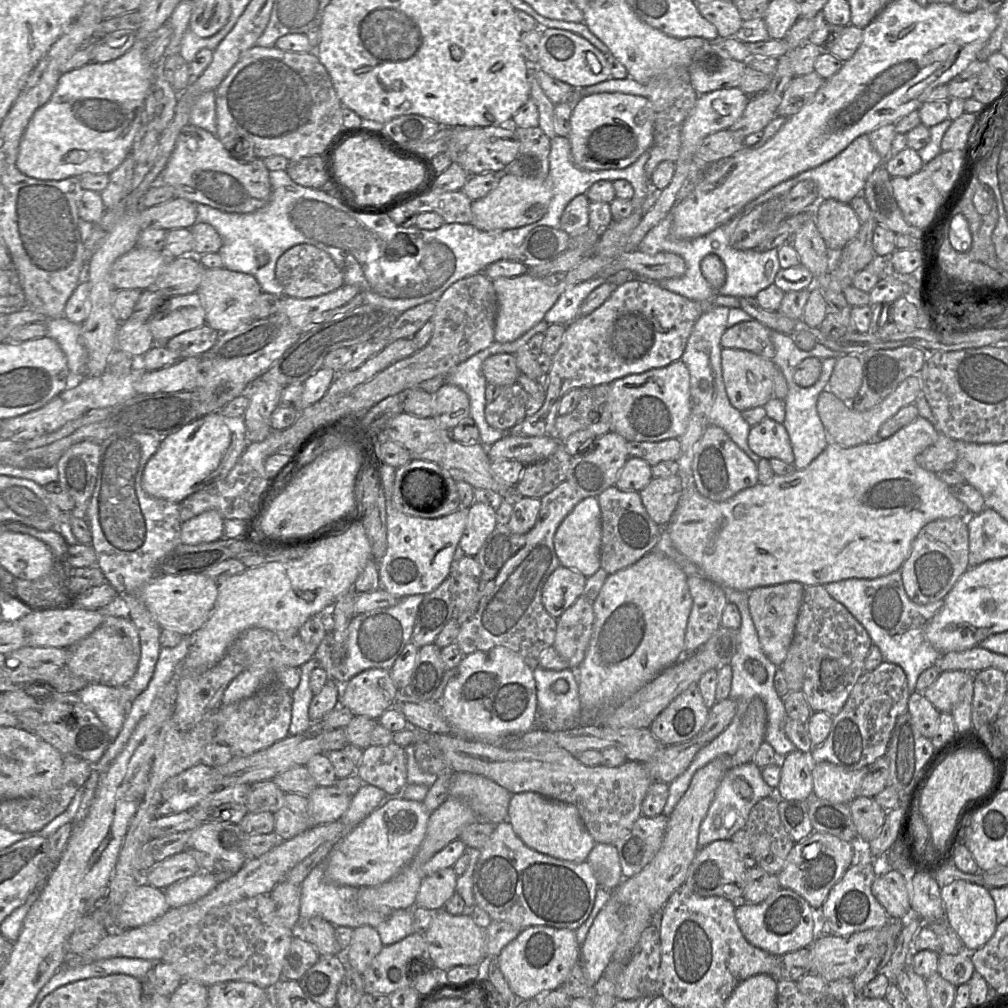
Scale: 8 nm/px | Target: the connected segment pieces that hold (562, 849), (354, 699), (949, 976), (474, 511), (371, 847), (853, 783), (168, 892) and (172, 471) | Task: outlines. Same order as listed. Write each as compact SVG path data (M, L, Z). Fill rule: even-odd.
M535 792L512 795L508 807L508 822L526 846L560 860L587 862L587 857L596 844L575 805L549 799Z
M372 668L341 685L339 704L348 708L354 716L379 719L387 709L394 706L398 691L389 671Z
M963 945L957 955L939 954L937 972L956 987L968 983L975 972L972 963L974 952Z
M474 502L468 508L466 526L459 542L465 555L475 557L496 525L495 505Z
M390 798L354 827L331 850L326 862L327 879L335 884L371 887L393 878L406 866L422 843L431 812L423 801Z
M827 761L812 764L813 796L849 804L867 772L868 767L850 771Z
M205 871L185 878L164 890L170 908L191 904L207 895L218 885L213 874Z
M221 411L207 414L161 439L158 450L148 460L142 473L142 488L152 497L180 503L190 495L227 476L248 445L242 417L228 417Z

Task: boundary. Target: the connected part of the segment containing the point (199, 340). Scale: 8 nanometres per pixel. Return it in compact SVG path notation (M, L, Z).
M205 324L169 339L165 346L185 358L201 356L215 345L220 334Z

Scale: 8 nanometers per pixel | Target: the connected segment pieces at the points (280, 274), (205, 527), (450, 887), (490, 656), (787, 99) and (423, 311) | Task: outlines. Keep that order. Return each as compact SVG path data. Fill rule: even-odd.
M298 244L284 252L276 263L275 275L283 288L284 296L294 299L319 297L345 284L343 273L331 256L311 244Z
M209 510L182 523L181 542L187 545L210 543L224 536L224 519Z
M452 867L425 876L416 897L416 906L431 911L443 909L448 899L456 892L457 878Z
M505 647L465 655L456 675L444 690L442 712L456 735L487 743L497 743L527 733L537 726L537 691L533 669L517 653Z
M815 71L795 76L782 95L782 101L778 107L778 116L789 117L797 113L815 97L824 81L825 79Z
M436 301L425 302L399 315L390 327L389 343L413 336L430 321L434 314Z

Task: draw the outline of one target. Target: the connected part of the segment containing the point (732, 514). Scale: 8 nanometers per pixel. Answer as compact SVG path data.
M693 405L687 428L683 435L678 438L681 444L681 450L677 459L679 465L678 475L682 483L681 496L670 521L665 527L662 527L662 529L669 535L673 546L693 562L705 578L721 587L749 592L757 587L772 586L787 582L799 582L803 586L808 587L813 585L825 586L828 583L849 578L875 579L883 577L901 569L903 563L910 555L914 539L926 524L938 519L951 517L967 518L969 515L975 515L970 514L965 505L952 495L950 486L941 481L936 473L927 471L916 463L916 456L934 444L939 436L938 431L931 422L921 416L916 417L910 424L878 443L865 443L851 448L844 448L830 441L824 451L805 469L795 470L788 475L774 475L768 484L757 483L753 487L739 491L733 497L723 502L715 502L702 496L696 488L693 476L692 461L694 458L694 448L707 425L703 414L696 413Z

